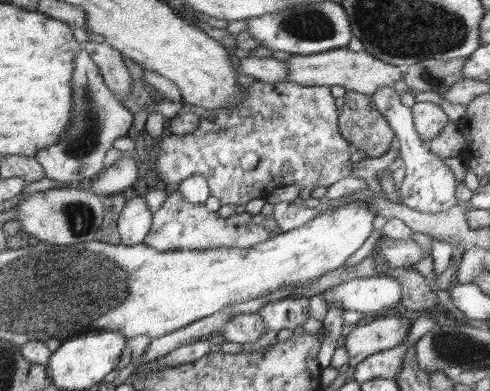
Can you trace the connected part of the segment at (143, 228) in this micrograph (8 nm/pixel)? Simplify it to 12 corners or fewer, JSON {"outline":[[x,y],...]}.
{"outline":[[144,197],[127,200],[118,218],[121,244],[137,246],[154,214]]}

